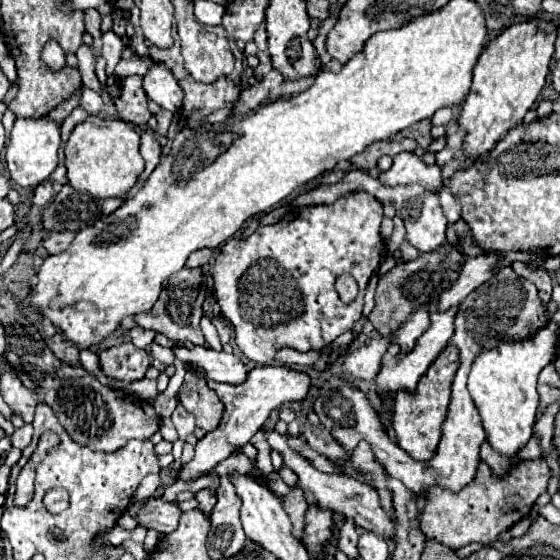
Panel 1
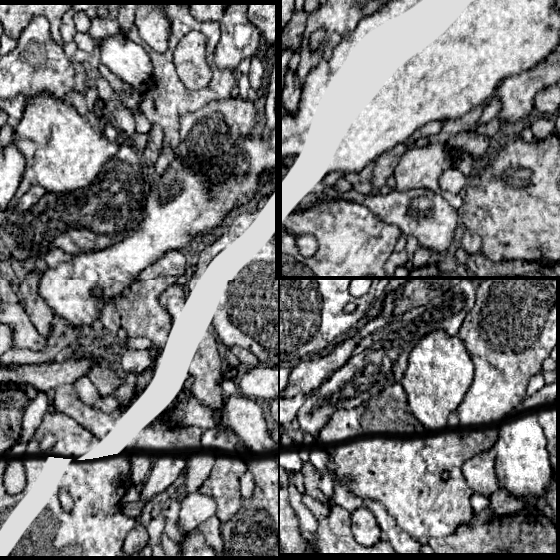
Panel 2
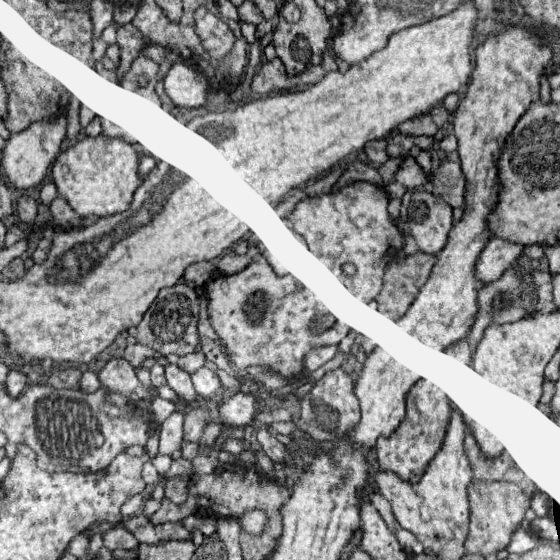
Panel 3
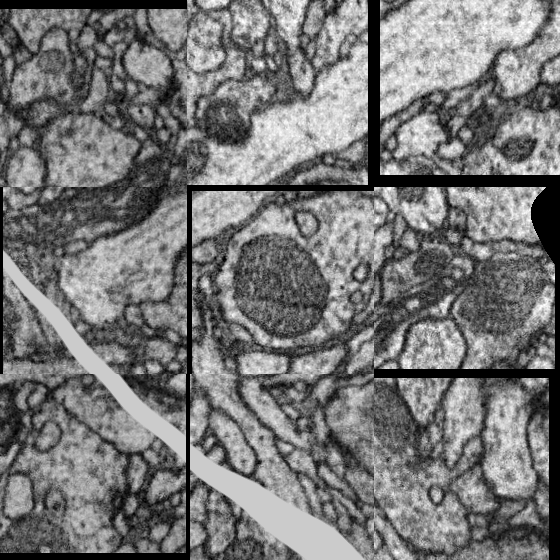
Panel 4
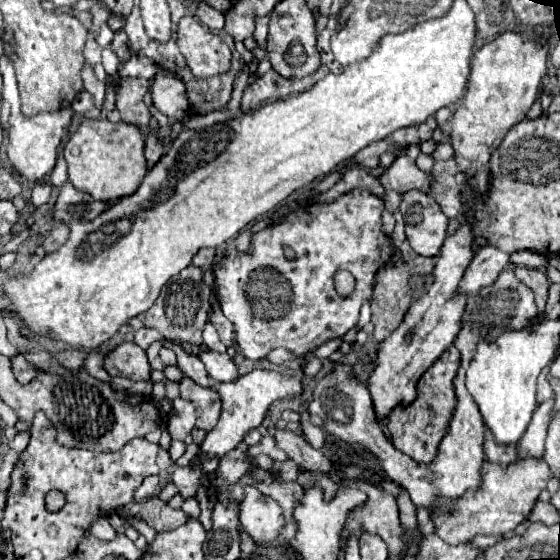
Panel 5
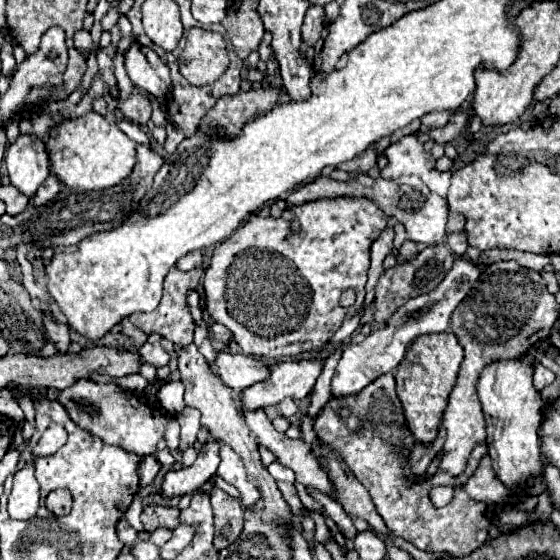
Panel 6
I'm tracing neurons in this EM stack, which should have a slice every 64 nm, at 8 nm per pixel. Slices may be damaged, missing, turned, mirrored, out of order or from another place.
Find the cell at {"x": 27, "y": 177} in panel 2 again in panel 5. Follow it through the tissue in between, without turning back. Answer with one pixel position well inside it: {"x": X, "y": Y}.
{"x": 106, "y": 158}

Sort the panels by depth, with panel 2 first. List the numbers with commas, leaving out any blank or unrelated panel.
2, 4, 6, 1, 5, 3

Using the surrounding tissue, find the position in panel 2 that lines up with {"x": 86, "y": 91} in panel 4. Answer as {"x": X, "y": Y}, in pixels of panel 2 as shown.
{"x": 67, "y": 86}

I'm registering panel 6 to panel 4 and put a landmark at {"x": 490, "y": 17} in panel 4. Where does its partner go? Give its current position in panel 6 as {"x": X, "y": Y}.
{"x": 475, "y": 39}

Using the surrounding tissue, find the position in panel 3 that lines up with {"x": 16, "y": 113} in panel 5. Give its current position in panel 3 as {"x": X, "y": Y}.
{"x": 7, "y": 125}

